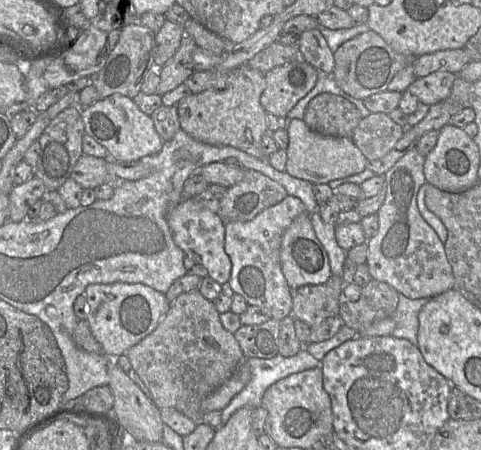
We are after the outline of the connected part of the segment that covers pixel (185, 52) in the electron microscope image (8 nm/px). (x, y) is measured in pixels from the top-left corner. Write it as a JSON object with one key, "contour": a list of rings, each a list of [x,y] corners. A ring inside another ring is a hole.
{"contour":[[[183,38],[175,55],[160,71],[160,84],[156,94],[163,96],[174,90],[195,72],[192,55],[196,47],[192,38]]]}

